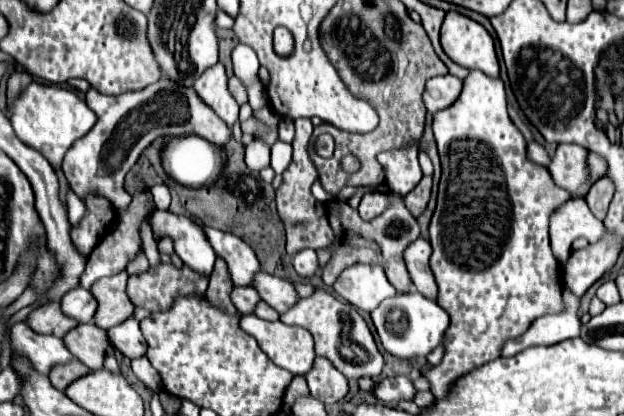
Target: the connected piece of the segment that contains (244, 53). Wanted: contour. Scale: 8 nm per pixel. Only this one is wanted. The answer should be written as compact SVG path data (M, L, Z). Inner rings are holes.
M237 44L233 50L233 70L239 72L239 78L247 82L249 96L259 98L259 110L265 106L265 92L261 92L261 84L255 80L259 62L255 56L255 50L251 50L247 44Z

